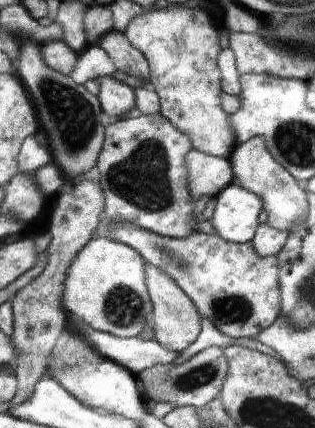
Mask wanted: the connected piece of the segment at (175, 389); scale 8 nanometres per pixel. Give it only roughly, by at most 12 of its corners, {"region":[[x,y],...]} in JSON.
{"region":[[210,346],[169,371],[161,399],[201,407],[220,395],[228,361]]}

